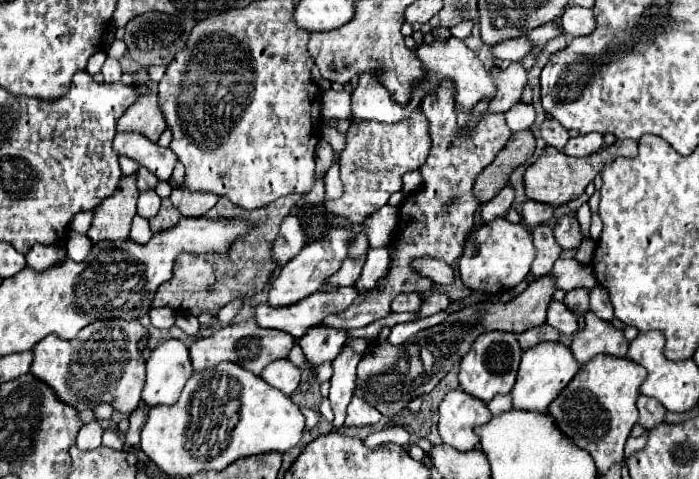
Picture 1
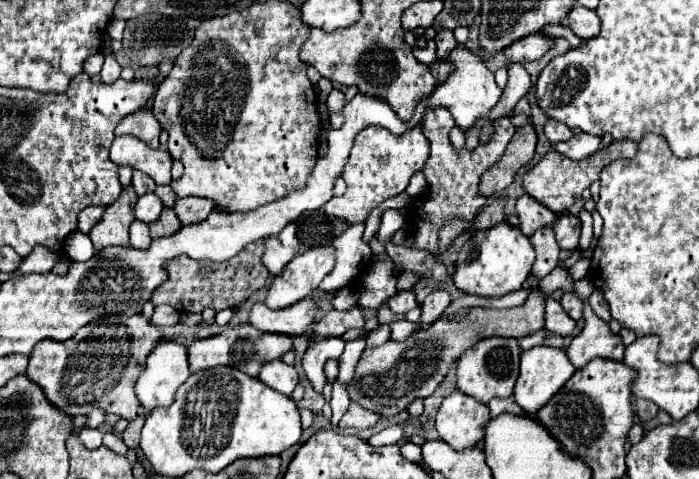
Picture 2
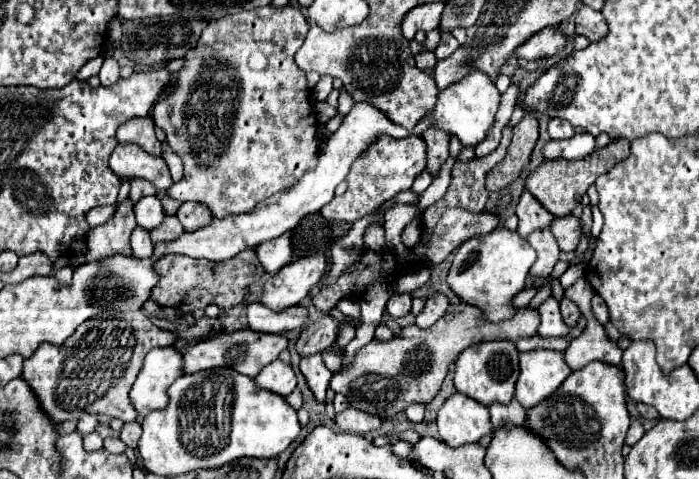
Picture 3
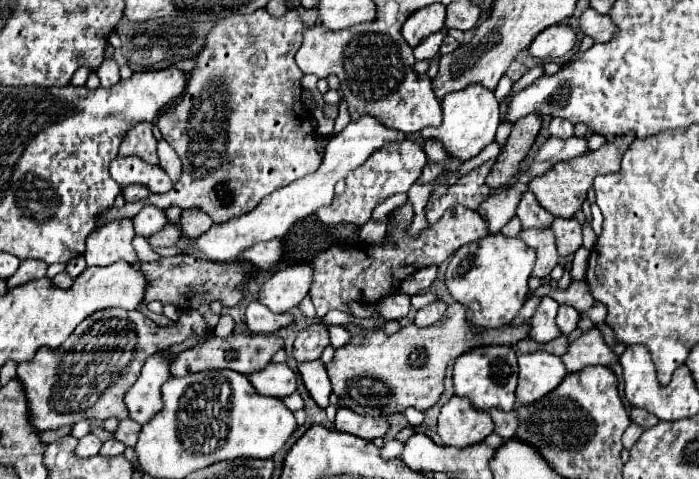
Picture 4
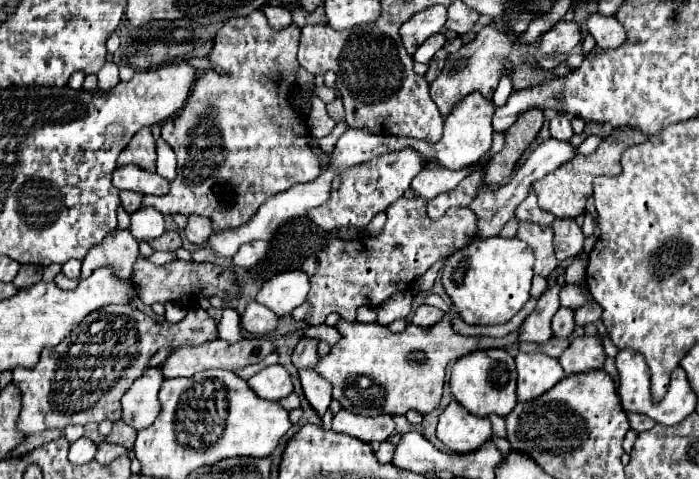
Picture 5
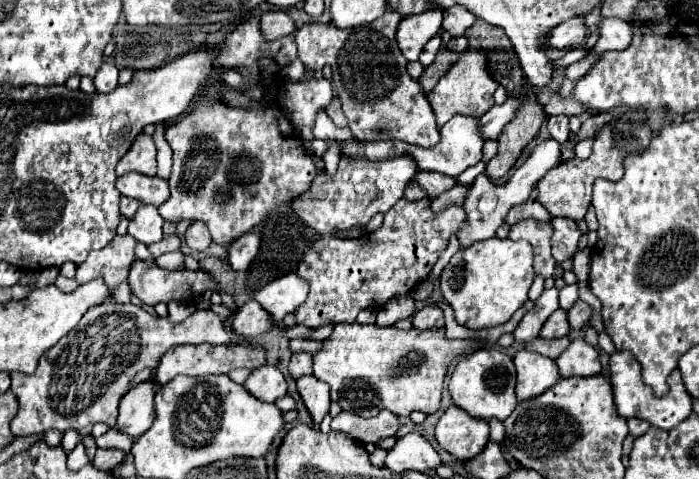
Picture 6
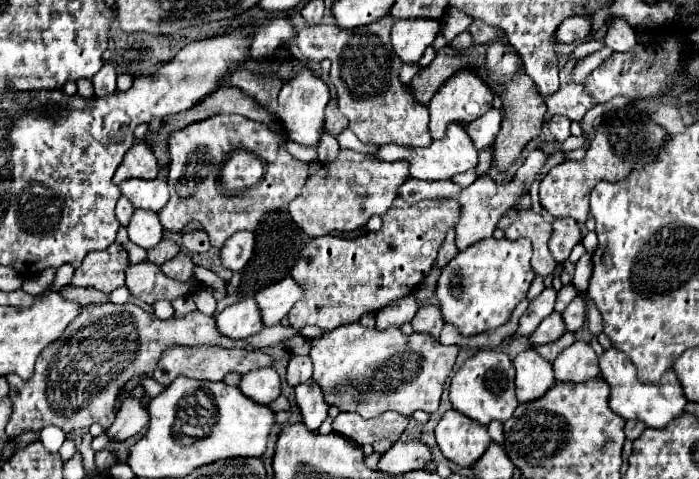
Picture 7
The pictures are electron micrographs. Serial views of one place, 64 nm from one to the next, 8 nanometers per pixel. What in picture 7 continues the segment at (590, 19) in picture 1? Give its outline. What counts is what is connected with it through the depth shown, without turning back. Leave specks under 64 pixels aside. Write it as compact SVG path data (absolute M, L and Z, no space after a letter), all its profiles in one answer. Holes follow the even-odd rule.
M616 18L610 24L604 40L606 40L606 46L610 46L616 52L630 52L638 42L634 28L624 18Z

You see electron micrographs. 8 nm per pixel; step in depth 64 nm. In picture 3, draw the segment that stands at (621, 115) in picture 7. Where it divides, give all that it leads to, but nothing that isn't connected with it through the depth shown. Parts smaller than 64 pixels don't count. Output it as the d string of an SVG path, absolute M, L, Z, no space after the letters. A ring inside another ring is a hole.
M620 138L620 140L612 140L608 146L604 148L596 148L592 154L588 154L582 160L552 160L552 162L544 162L540 164L528 178L526 178L526 190L534 194L534 198L554 216L566 216L572 214L572 210L580 204L582 196L586 194L586 190L590 188L590 184L594 184L594 180L612 170L620 160L628 158L630 154L630 142Z

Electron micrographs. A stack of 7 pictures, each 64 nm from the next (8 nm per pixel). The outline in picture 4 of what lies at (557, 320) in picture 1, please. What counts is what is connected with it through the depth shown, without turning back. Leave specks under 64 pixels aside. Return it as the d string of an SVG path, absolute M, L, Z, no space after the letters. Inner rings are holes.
M544 296L538 310L530 318L530 340L536 342L550 342L560 336L560 330L556 326L556 314L558 314L558 302L550 296Z

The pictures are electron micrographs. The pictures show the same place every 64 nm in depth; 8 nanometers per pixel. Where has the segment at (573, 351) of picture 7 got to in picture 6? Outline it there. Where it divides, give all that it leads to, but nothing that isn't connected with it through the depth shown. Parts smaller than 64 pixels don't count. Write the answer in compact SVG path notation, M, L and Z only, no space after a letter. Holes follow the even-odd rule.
M574 340L558 358L556 366L562 378L586 378L602 372L598 352L584 340Z

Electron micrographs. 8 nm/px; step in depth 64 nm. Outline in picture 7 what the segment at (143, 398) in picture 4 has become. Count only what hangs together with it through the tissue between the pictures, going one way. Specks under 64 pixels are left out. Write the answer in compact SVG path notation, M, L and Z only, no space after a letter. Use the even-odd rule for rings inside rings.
M138 398L124 400L118 414L116 414L114 424L106 430L106 436L110 440L124 442L124 440L140 434L146 428L148 420L150 418L148 418L146 408L142 406L142 400L138 400Z

